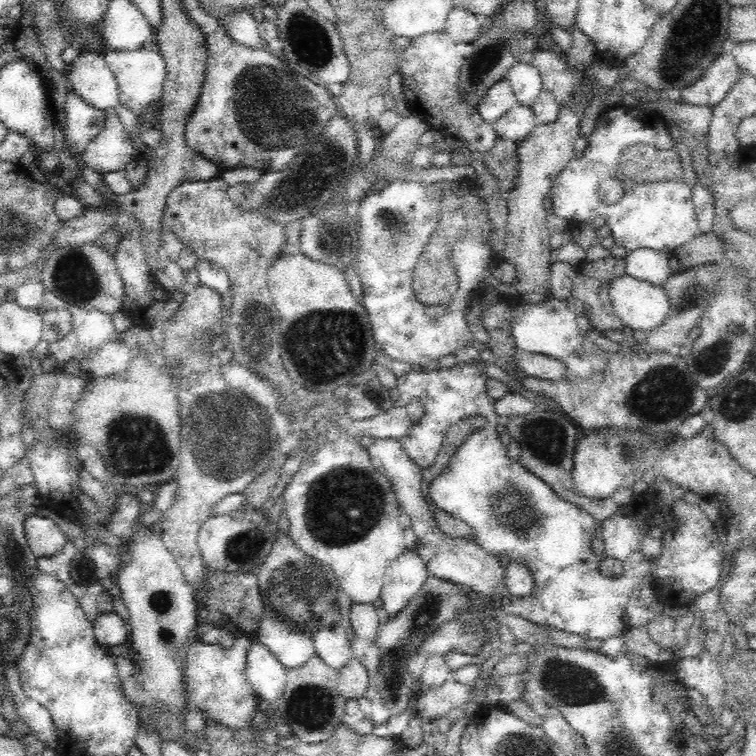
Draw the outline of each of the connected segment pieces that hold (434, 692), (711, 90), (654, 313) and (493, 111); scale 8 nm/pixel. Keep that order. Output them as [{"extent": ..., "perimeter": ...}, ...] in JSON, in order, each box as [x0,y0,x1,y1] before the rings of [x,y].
[{"extent":[415,678,476,722],"perimeter":[[[450,678],[442,686],[429,688],[416,695],[415,712],[422,720],[431,722],[435,718],[446,717],[450,710],[462,707],[462,704],[472,700],[476,694],[474,686],[459,684]]]},{"extent":[679,49,741,106],"perimeter":[[[724,49],[696,82],[681,90],[679,100],[696,106],[716,106],[738,82],[741,72],[734,57]]]},{"extent":[609,274,670,332],"perimeter":[[[624,274],[610,285],[609,299],[623,326],[649,332],[660,326],[670,310],[664,286]]]},{"extent":[476,78,516,123],"perimeter":[[[504,78],[487,90],[476,109],[484,122],[495,123],[516,104],[514,91],[510,83]]]}]

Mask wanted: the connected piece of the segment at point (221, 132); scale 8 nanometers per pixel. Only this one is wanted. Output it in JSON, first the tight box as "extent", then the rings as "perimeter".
{"extent":[186,29,332,173],"perimeter":[[[218,29],[212,32],[212,34],[207,34],[205,45],[207,48],[205,79],[197,103],[186,123],[186,146],[192,148],[196,153],[202,154],[207,160],[210,160],[213,164],[222,168],[223,171],[236,168],[252,168],[260,170],[263,173],[280,172],[280,170],[284,170],[284,168],[294,160],[294,156],[296,156],[300,150],[306,150],[308,144],[316,142],[316,132],[318,132],[318,136],[320,136],[320,132],[322,132],[322,130],[328,126],[328,122],[332,120],[332,96],[326,92],[326,90],[328,90],[327,87],[322,88],[322,86],[318,86],[318,84],[306,80],[304,76],[292,72],[284,61],[268,52],[268,50],[244,46],[232,40],[224,29]]]}

